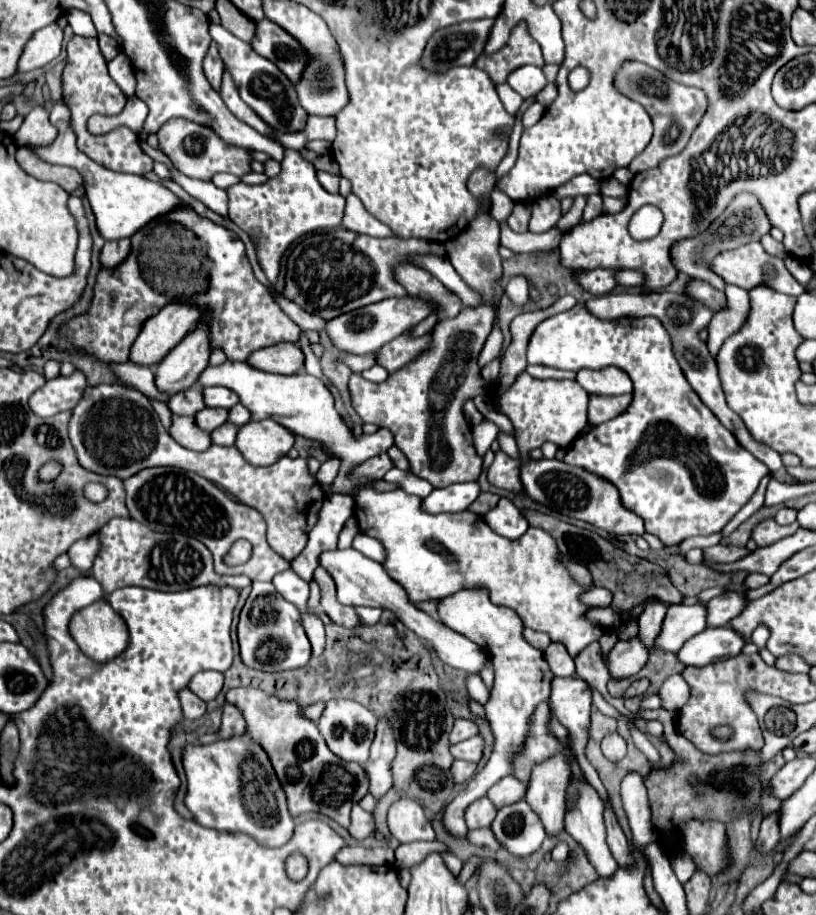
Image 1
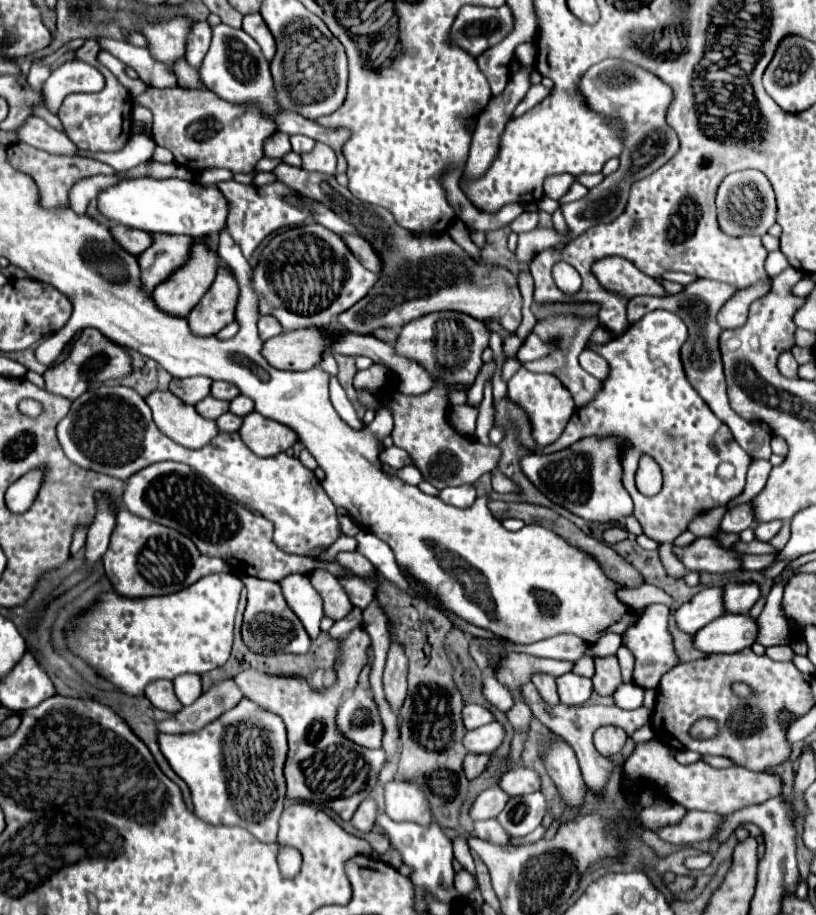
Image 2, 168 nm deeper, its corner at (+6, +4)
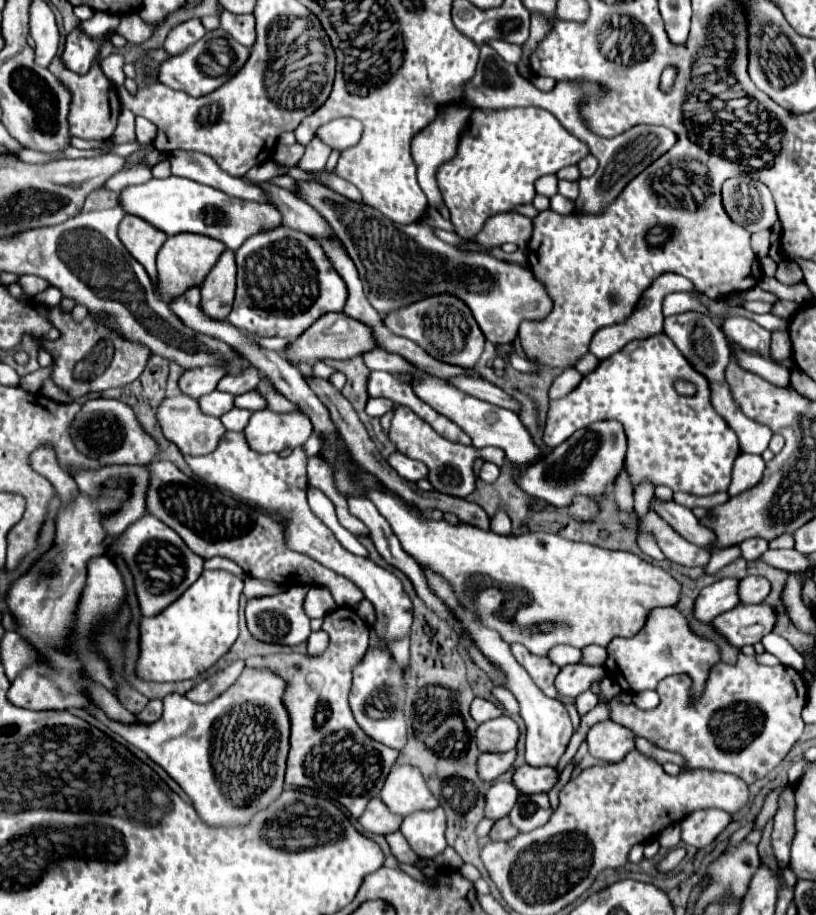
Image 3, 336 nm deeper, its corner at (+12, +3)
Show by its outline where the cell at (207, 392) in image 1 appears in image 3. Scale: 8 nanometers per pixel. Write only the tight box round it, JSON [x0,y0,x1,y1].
[218,368,260,396]

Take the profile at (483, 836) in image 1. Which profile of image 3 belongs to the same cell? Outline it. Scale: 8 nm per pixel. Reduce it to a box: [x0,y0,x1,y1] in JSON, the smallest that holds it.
[490,818,518,840]

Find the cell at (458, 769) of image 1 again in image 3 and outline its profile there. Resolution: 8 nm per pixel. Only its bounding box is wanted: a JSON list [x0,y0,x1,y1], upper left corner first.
[478,750,516,782]

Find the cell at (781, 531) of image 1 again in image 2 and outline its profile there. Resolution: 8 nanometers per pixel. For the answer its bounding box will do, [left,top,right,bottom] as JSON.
[770,523,791,551]

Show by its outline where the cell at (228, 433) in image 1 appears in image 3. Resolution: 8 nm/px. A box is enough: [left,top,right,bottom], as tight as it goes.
[220,408,252,432]

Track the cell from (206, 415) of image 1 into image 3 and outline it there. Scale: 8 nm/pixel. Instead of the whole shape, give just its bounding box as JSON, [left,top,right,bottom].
[198,390,234,418]

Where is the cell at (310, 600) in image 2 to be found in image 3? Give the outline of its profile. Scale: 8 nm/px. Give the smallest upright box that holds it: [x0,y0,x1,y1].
[304,586,336,618]

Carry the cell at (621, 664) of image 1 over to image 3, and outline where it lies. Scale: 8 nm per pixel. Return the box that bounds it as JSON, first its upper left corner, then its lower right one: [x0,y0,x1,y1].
[576,692,598,716]

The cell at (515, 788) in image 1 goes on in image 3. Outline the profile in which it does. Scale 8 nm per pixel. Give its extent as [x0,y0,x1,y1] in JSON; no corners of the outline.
[512,764,558,794]

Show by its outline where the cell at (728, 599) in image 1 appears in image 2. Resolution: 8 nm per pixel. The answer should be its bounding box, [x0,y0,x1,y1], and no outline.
[724,583,760,613]

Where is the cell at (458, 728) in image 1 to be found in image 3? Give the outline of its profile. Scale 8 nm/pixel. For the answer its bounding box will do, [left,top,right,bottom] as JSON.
[470,698,504,724]

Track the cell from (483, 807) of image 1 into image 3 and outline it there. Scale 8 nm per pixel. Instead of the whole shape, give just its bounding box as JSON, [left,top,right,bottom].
[484,782,518,818]

